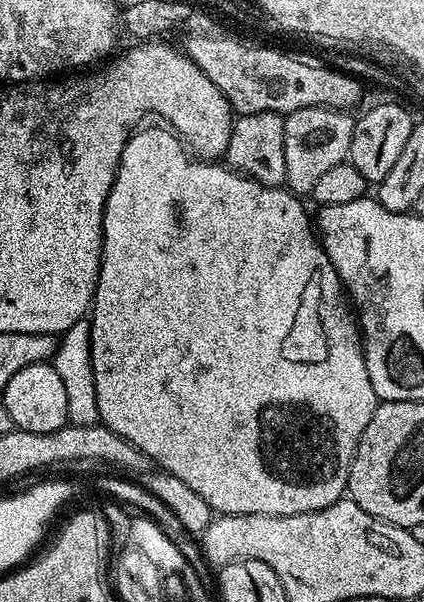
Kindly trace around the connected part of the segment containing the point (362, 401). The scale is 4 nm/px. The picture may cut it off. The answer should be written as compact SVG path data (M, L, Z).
M154 126L148 127L147 130L142 129L135 129L126 139L114 183L108 192L108 200L104 204L102 267L98 273L98 283L94 289L94 301L88 311L92 376L96 382L96 408L101 425L106 426L112 432L116 432L116 436L124 436L124 440L128 440L128 444L140 448L140 452L144 452L144 456L148 456L151 463L159 471L165 471L178 480L182 480L188 488L192 488L193 492L196 492L210 505L212 511L218 514L292 516L293 514L303 514L304 512L328 508L347 493L346 481L350 475L350 465L354 459L358 441L364 432L364 428L368 428L368 420L372 420L376 408L380 405L380 400L372 388L372 380L368 380L366 355L362 353L362 336L355 315L348 305L348 298L343 291L342 281L338 279L336 268L332 268L332 260L328 260L328 256L322 250L321 241L316 237L311 215L310 218L306 215L306 210L302 207L303 199L289 189L282 186L261 186L256 180L247 178L245 174L239 174L237 170L231 170L225 164L219 164L214 160L199 160L192 156L191 151L187 149L182 139L169 129L166 129L167 131L157 130Z

